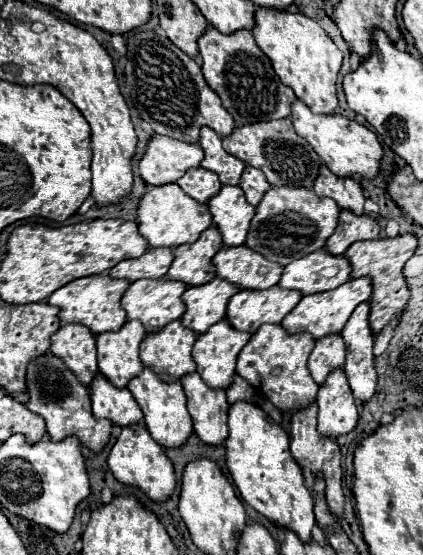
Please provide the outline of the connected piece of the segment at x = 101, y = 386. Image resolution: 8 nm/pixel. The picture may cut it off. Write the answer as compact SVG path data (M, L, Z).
M100 372L90 384L92 412L96 418L110 418L114 424L128 426L142 420L142 410L128 388L114 388Z

